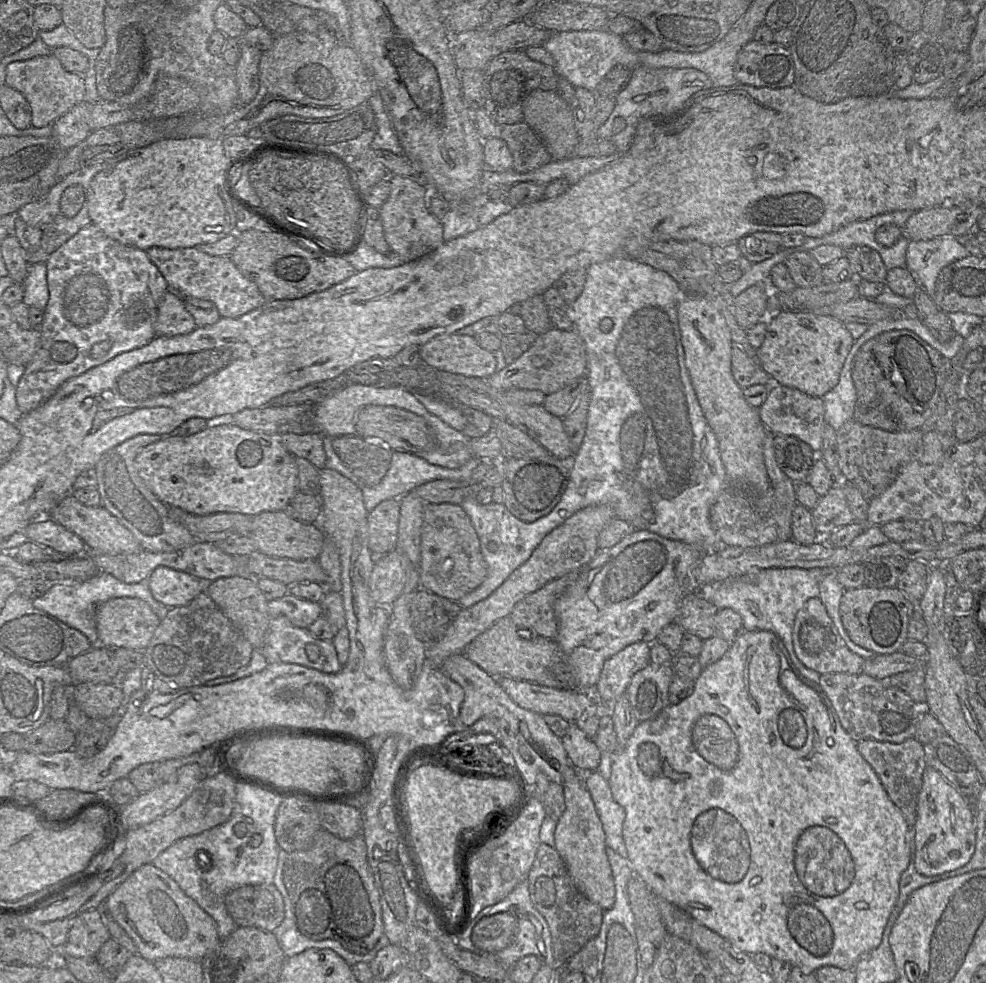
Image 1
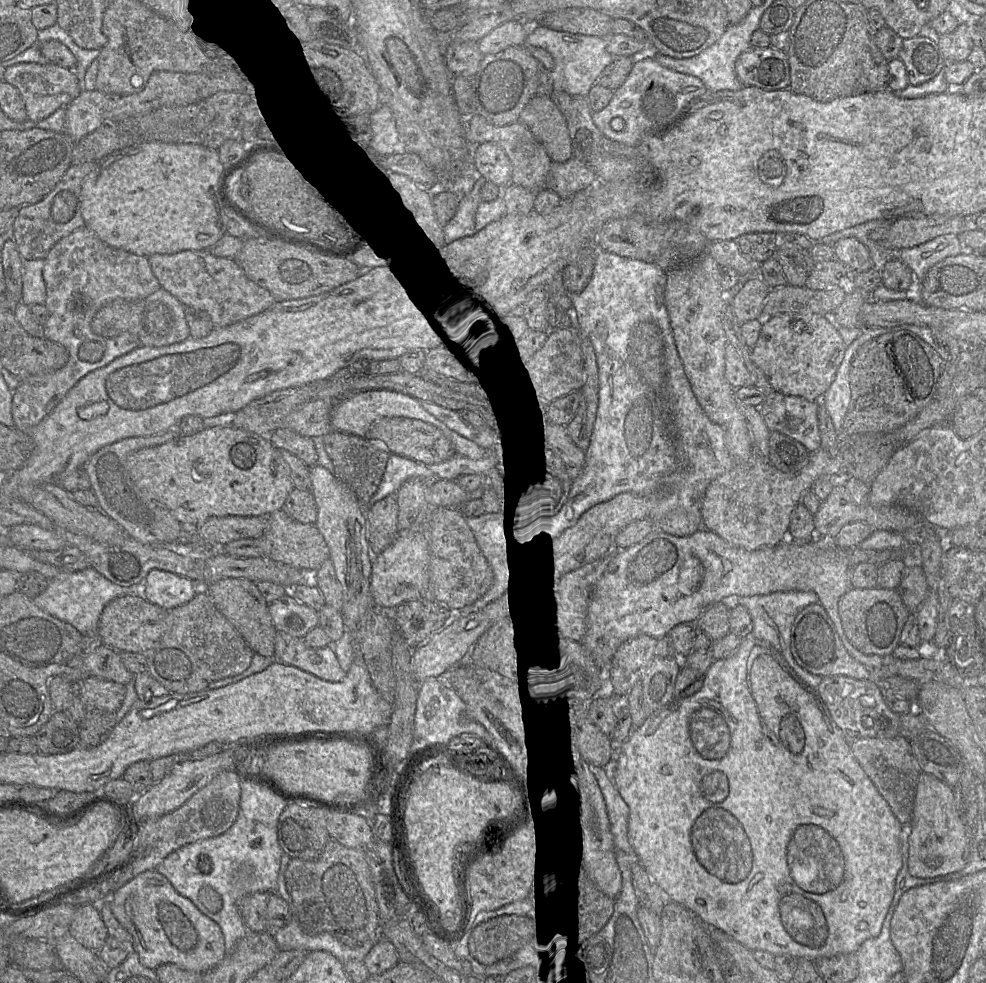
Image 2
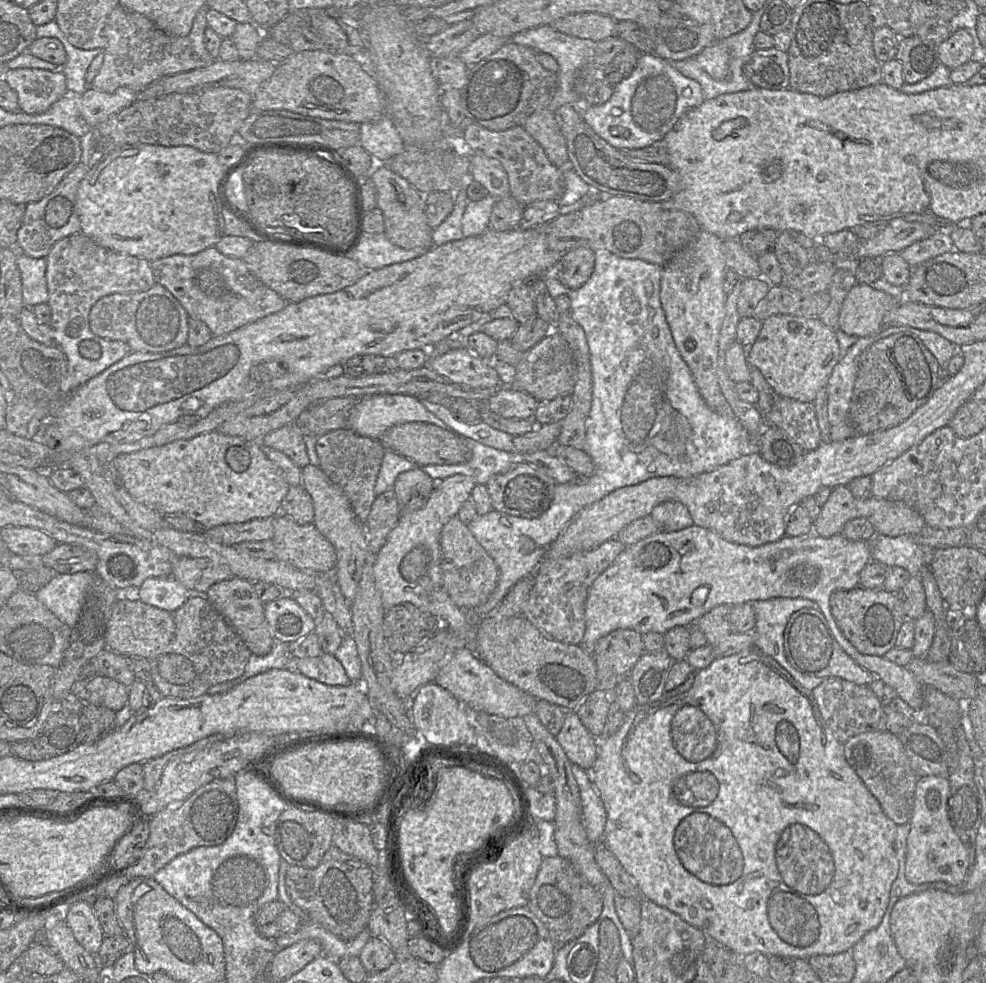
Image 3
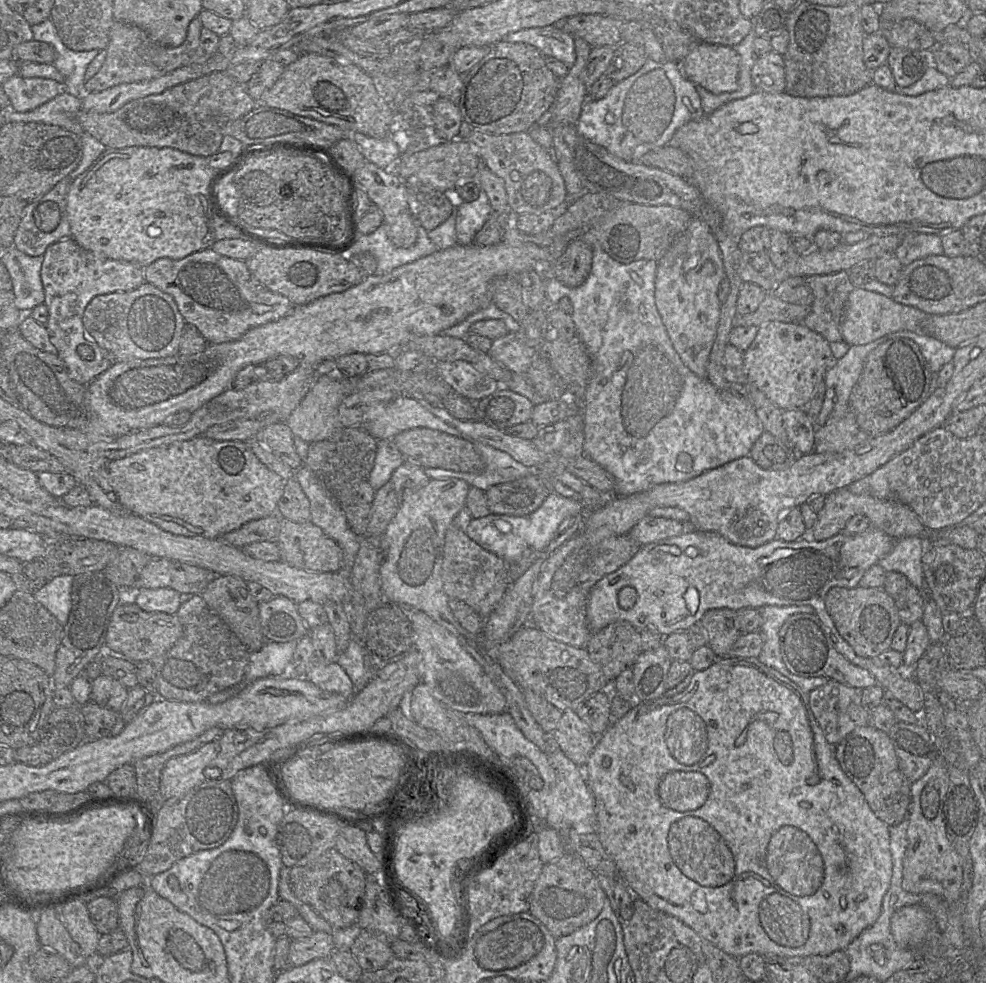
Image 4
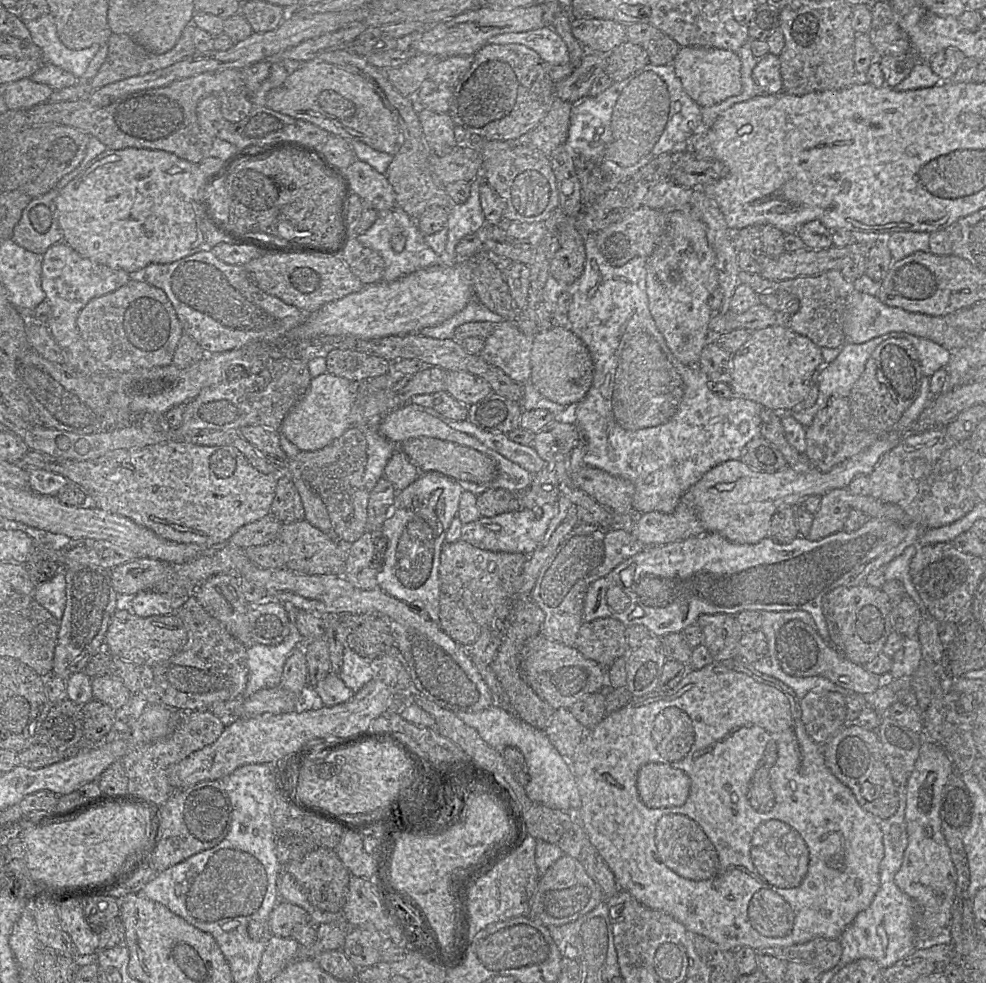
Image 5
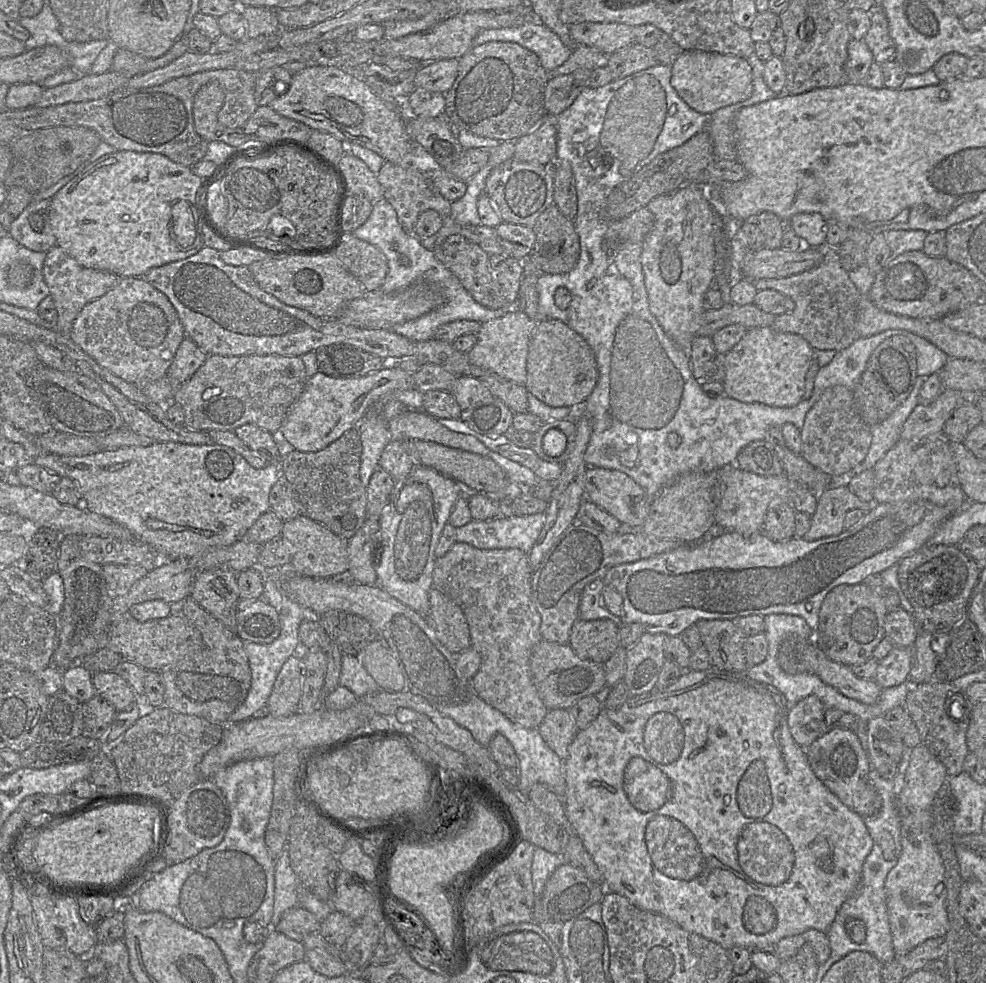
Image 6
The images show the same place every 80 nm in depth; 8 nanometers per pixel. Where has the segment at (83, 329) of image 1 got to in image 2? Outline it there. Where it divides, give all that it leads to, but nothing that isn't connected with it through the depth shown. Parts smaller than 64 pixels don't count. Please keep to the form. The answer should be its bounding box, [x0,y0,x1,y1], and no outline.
[11,227,161,431]

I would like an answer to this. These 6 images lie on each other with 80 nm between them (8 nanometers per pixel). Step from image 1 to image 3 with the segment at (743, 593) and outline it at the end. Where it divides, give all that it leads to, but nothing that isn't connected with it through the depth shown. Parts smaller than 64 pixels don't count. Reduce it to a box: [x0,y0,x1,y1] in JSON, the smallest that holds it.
[752,597,827,691]

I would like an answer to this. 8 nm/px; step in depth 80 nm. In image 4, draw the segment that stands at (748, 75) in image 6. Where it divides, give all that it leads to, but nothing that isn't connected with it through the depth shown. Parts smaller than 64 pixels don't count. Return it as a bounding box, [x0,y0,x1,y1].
[678,42,740,94]

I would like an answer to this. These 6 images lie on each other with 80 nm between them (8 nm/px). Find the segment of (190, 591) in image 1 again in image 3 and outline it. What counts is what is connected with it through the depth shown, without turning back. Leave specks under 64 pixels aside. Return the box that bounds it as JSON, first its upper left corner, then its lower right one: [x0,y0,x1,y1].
[138,577,190,614]

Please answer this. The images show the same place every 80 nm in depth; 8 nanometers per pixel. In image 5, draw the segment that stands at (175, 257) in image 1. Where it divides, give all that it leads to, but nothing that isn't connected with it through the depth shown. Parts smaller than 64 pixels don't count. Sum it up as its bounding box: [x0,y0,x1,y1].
[138,248,306,354]

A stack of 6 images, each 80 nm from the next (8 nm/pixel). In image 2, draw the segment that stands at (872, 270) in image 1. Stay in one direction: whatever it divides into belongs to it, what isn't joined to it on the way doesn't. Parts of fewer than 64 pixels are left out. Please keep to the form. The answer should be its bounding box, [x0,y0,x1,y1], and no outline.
[833,237,874,273]

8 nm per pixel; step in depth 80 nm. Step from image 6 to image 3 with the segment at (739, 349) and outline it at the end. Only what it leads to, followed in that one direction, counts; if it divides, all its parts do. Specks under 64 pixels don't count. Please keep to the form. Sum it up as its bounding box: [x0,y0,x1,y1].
[747,314,841,402]

